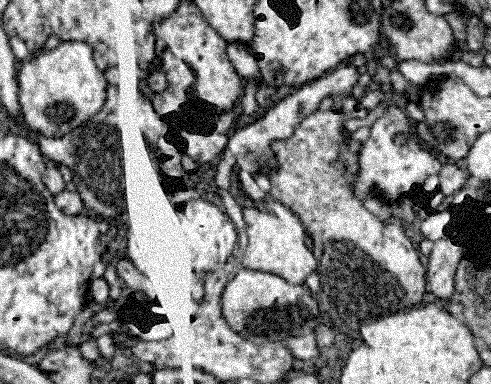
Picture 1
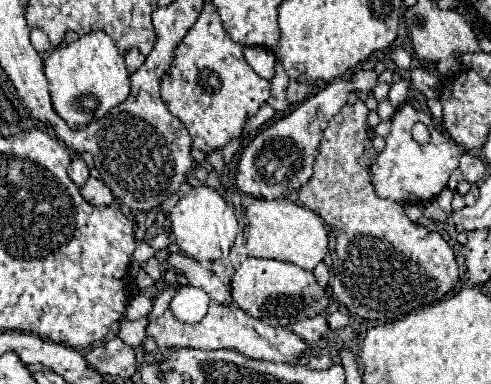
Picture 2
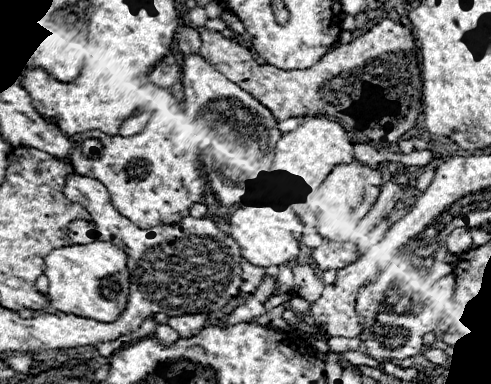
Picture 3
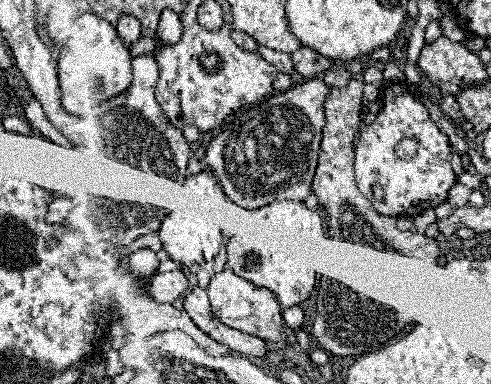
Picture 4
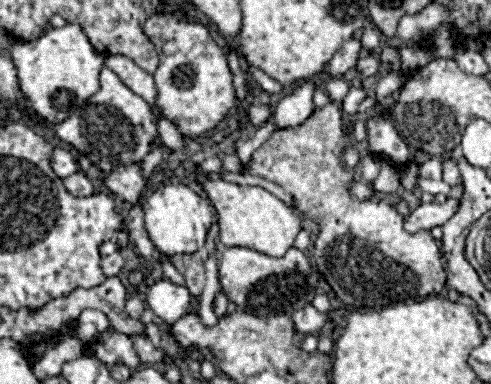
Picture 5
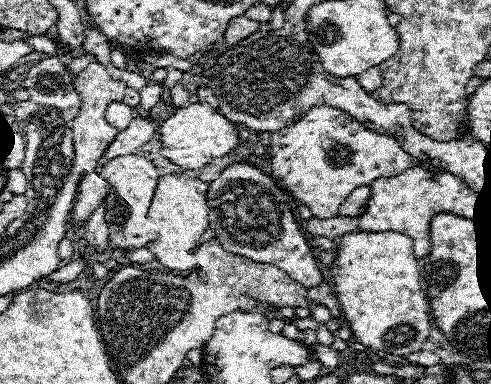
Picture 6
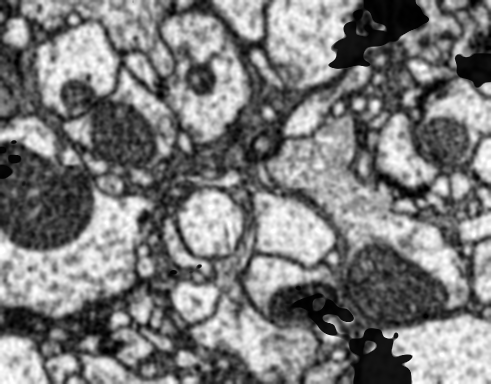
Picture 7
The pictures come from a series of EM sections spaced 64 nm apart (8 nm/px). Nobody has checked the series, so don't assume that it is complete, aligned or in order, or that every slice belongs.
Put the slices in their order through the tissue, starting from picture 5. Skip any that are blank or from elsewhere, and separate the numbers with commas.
5, 7, 1, 2, 6, 3, 4

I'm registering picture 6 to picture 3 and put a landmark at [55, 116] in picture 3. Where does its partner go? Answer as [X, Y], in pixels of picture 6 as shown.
[435, 178]

